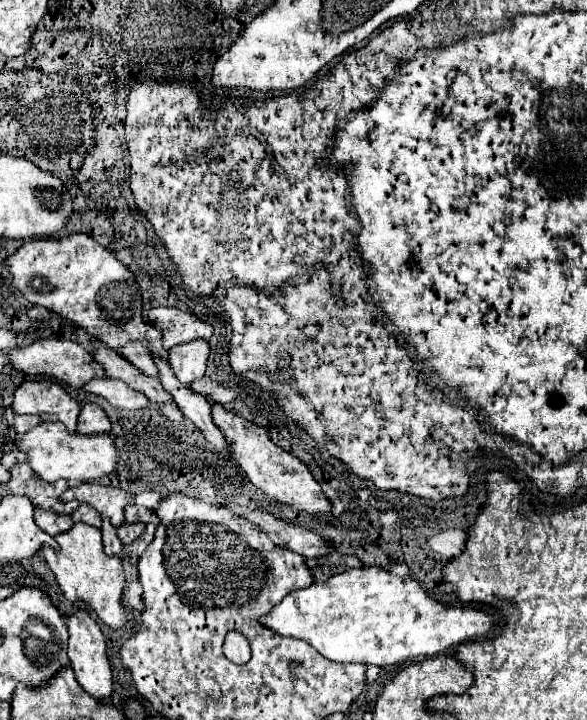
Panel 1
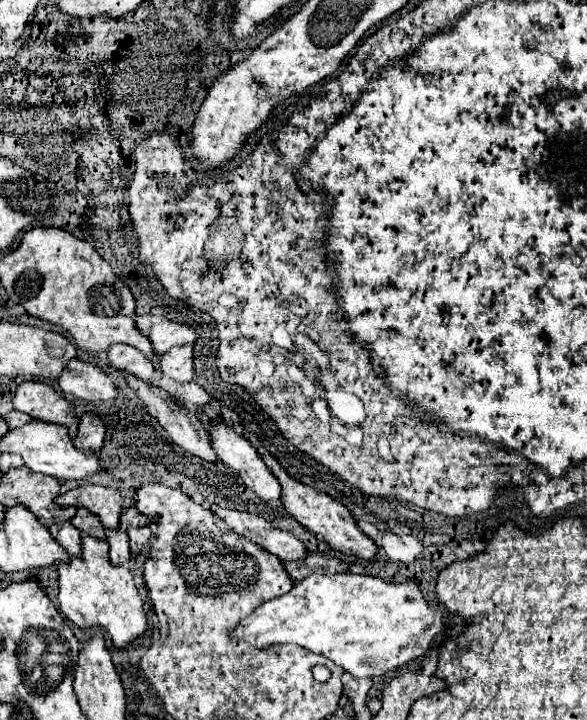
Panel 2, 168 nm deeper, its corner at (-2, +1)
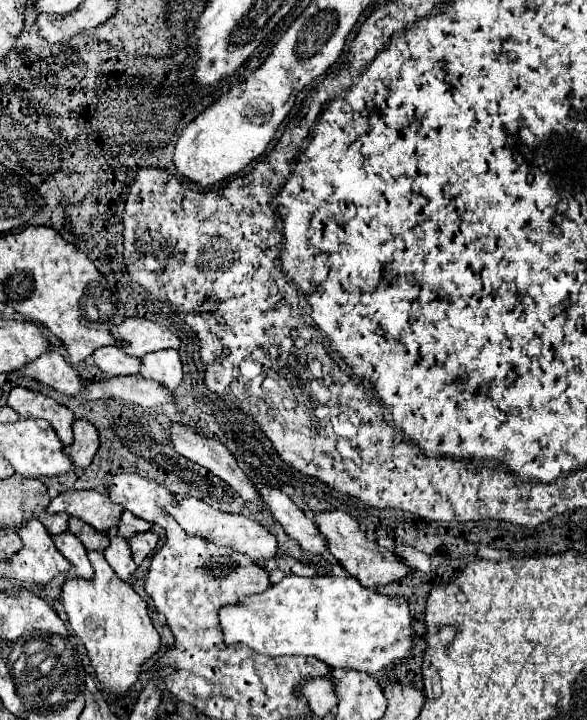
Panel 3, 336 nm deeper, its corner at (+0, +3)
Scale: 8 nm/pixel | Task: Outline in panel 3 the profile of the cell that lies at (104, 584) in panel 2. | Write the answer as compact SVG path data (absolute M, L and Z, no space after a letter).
M88 551L88 559L94 567L94 577L68 577L62 587L62 603L74 635L82 639L88 651L98 681L104 689L122 697L136 683L142 663L158 651L160 635L150 621L144 599L128 581L118 579L102 551Z

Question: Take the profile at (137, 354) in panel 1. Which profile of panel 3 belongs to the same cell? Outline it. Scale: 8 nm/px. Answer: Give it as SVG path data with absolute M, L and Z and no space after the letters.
M100 347L98 351L94 351L94 363L108 377L138 375L142 369L142 361L126 355L120 347Z

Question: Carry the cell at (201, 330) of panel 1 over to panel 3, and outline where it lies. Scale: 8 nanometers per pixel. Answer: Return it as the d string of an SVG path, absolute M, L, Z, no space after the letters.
M126 317L120 325L114 327L114 337L128 341L130 345L124 351L140 359L152 351L180 347L180 339L170 329L140 317Z

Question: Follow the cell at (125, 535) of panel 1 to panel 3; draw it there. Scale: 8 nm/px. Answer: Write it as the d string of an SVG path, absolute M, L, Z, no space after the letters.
M146 531L142 535L132 535L132 539L128 539L130 547L132 547L132 557L134 561L140 565L158 545L160 537L154 531Z

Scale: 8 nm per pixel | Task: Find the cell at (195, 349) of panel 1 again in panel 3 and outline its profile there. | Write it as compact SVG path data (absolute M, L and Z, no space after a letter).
M162 349L162 351L146 355L142 359L140 373L146 379L154 379L158 383L164 383L170 391L174 391L184 379L180 355L176 349Z

